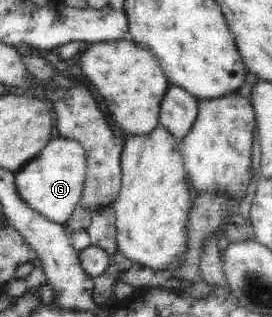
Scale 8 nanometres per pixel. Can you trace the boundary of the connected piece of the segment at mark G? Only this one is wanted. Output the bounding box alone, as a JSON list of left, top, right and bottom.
[16,134,87,224]

